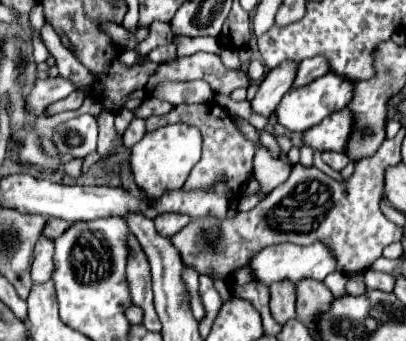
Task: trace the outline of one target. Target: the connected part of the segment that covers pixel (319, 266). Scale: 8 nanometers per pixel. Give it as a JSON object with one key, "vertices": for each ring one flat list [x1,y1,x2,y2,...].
{"vertices":[[283,242,283,244,277,244,277,246,269,246,265,250,261,250,255,260,251,260,249,264,253,268,253,274,255,274,255,280,269,286,271,282,277,282,277,280,283,280,283,278,289,278,291,282,297,282,301,278,315,278,315,280,323,280,327,274,335,272,337,270,337,258,335,254,331,252,331,248,323,242,313,242,309,246,299,246,299,244,291,244,291,242]]}

